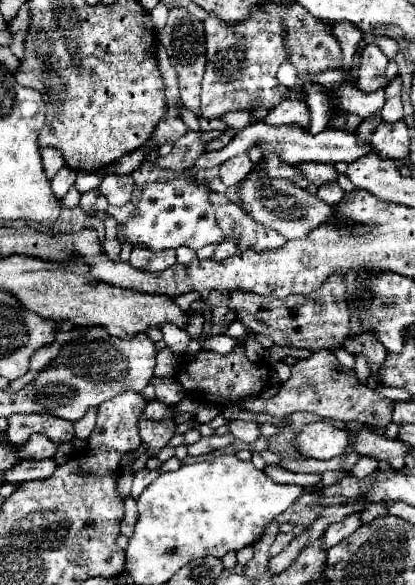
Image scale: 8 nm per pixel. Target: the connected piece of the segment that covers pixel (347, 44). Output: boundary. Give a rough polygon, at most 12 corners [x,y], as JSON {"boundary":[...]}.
{"boundary":[[331,23],[349,71],[363,33],[353,23]]}

